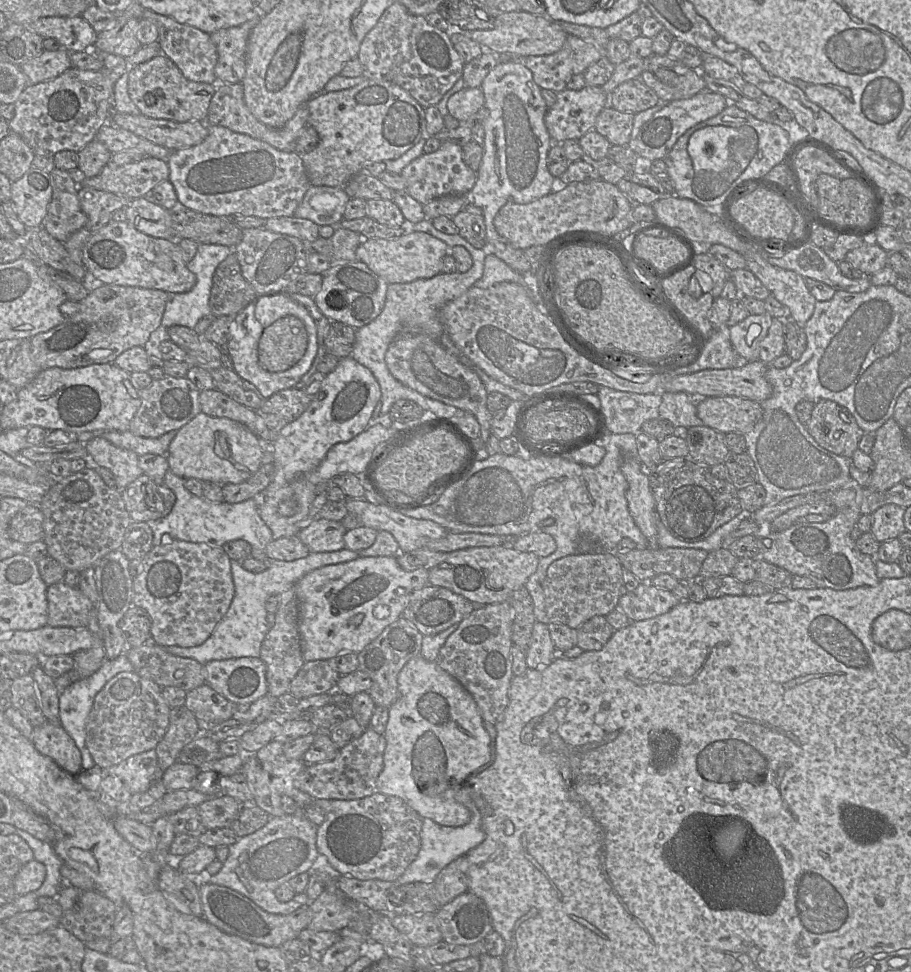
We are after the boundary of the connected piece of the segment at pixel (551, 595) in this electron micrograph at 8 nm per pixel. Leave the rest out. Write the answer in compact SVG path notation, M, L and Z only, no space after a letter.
M614 553L573 554L552 562L543 581L545 612L550 622L577 629L594 616L608 615L626 593L623 568Z

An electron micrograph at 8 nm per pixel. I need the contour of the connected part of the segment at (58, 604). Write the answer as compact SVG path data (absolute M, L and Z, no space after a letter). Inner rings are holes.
M64 581L47 587L48 619L47 625L51 627L88 627L92 602L78 587L70 587Z

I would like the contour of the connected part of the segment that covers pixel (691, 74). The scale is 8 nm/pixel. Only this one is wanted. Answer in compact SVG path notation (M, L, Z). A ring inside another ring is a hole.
M682 70L674 84L664 84L653 72L643 71L639 77L645 85L658 95L661 103L688 99L706 90L706 83L701 70Z

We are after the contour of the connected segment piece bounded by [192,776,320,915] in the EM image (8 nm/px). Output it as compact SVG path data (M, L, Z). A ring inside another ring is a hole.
M293 776L283 777L283 779L285 781L284 781L284 787L282 788L281 795L285 795L285 796L292 798L296 802L296 804L298 806L298 810L294 814L289 814L289 815L286 815L286 816L283 816L283 817L270 817L267 824L264 827L262 827L261 829L259 829L256 832L249 834L247 836L238 838L238 840L234 844L228 846L229 855L228 855L227 859L224 862L222 862L222 864L223 864L222 868L220 869L220 871L218 873L216 873L214 875L208 875L204 871L202 874L199 874L199 876L192 877L192 878L196 878L198 885L201 884L201 883L209 882L209 883L212 883L212 884L225 886L225 887L228 887L232 890L235 890L235 891L241 893L242 895L244 895L245 897L247 897L248 899L250 899L251 901L253 901L257 906L259 906L261 909L263 909L264 911L266 911L268 913L288 915L288 914L291 914L292 912L294 912L295 910L297 910L298 908L300 908L303 904L306 904L306 903L309 902L307 895L305 894L305 892L302 892L302 893L296 894L288 902L280 902L275 896L275 890L281 884L288 882L294 876L301 874L301 873L304 873L304 872L312 871L320 863L320 854L319 854L317 846L316 846L316 834L317 834L318 826L315 825L314 823L312 823L305 815L306 808L309 805L311 805L313 800L318 800L318 799L314 799L309 794L295 788L293 786Z

